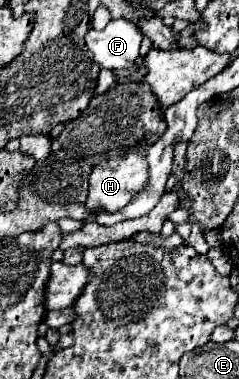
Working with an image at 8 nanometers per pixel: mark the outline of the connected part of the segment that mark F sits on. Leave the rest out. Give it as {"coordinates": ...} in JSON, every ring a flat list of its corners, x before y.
{"coordinates":[[120,18,120,20,110,20,108,26,98,32,98,30,88,30,86,34,86,48,94,54,94,60,100,68,130,68,134,60,140,56,140,42,142,42,142,32,136,24]]}

